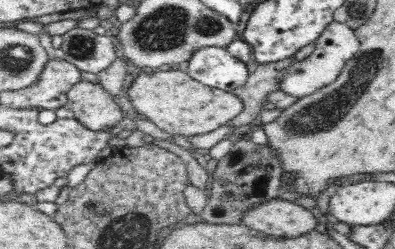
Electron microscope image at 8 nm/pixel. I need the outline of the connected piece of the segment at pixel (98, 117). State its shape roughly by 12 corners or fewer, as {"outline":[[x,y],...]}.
{"outline":[[80,81],[66,106],[89,131],[110,130],[123,119],[100,83]]}

